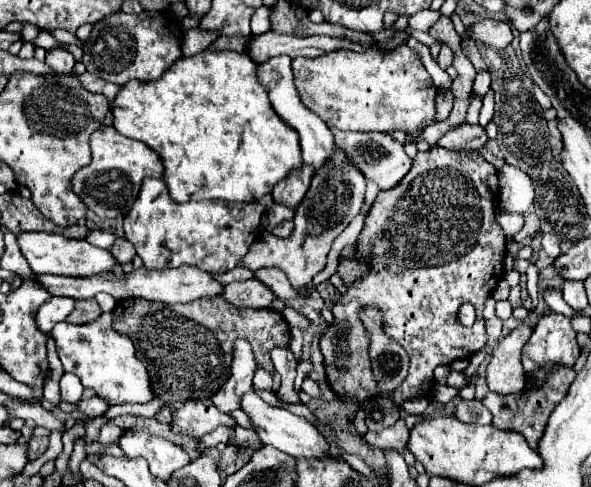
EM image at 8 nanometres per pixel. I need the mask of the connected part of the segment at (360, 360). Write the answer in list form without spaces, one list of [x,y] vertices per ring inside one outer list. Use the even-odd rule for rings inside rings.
[[[430,148],[424,154],[418,152],[412,170],[404,176],[404,180],[396,188],[378,194],[358,238],[358,256],[366,258],[372,264],[372,270],[364,278],[356,280],[334,306],[332,312],[336,322],[332,322],[320,342],[328,380],[338,394],[346,392],[356,400],[366,400],[376,394],[376,382],[372,382],[372,362],[368,358],[368,332],[358,316],[364,306],[376,306],[382,312],[384,334],[404,346],[410,356],[408,378],[392,392],[392,400],[398,406],[406,400],[428,396],[432,392],[436,366],[470,358],[486,344],[482,310],[484,302],[492,296],[492,290],[504,276],[506,256],[506,236],[496,220],[498,202],[500,184],[496,168],[478,152],[464,154],[446,148]],[[464,302],[472,302],[476,306],[476,322],[472,328],[464,328],[456,316],[460,304]],[[346,322],[350,330],[344,334]]]

